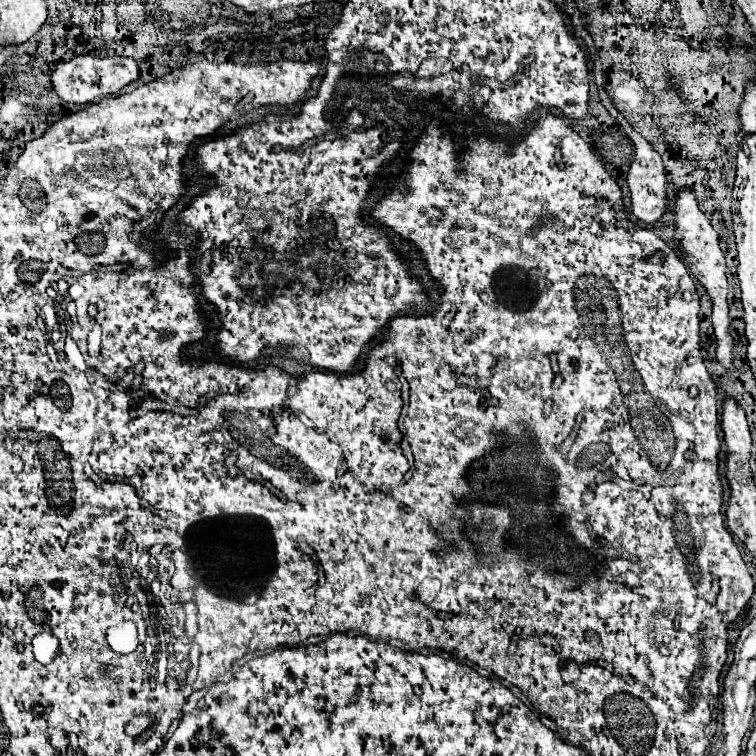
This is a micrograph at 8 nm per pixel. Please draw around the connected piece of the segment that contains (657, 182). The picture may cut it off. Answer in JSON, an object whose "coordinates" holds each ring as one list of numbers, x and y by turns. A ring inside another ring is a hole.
{"coordinates":[[632,141,632,161,628,169,628,187,630,187,630,197,632,197,632,213,644,221,644,223,656,223,662,213,666,211,666,169,662,163,662,157,650,147,642,145,640,141]]}

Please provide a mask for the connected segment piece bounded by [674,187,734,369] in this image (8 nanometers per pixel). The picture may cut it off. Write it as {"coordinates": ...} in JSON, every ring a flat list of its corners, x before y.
{"coordinates":[[688,187,678,189,676,199,674,199,674,227,676,227,674,231,676,231,678,243,680,243,680,251,682,251,682,261,692,271,692,277,702,283,702,287,708,291,708,295,710,295,710,299,714,303,712,325,714,325,714,333,716,333,716,339,718,339,716,357,726,369,730,369,732,367,732,343,734,343,734,339,728,333,728,327,730,327,728,303,726,303,728,281,726,281,724,255,722,255,722,251,718,247,718,233,714,231,714,227,710,225,710,221,706,219,706,215,698,207,698,199,696,199,694,189,688,189]]}

